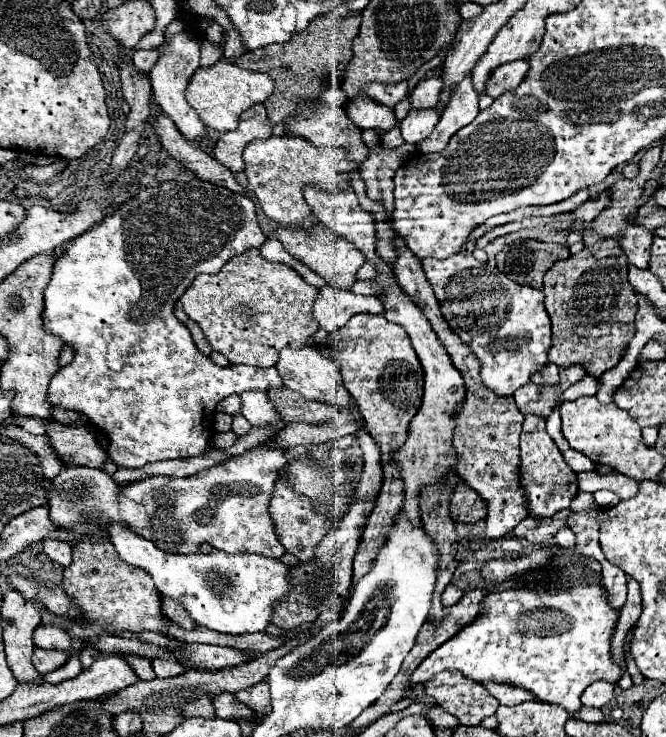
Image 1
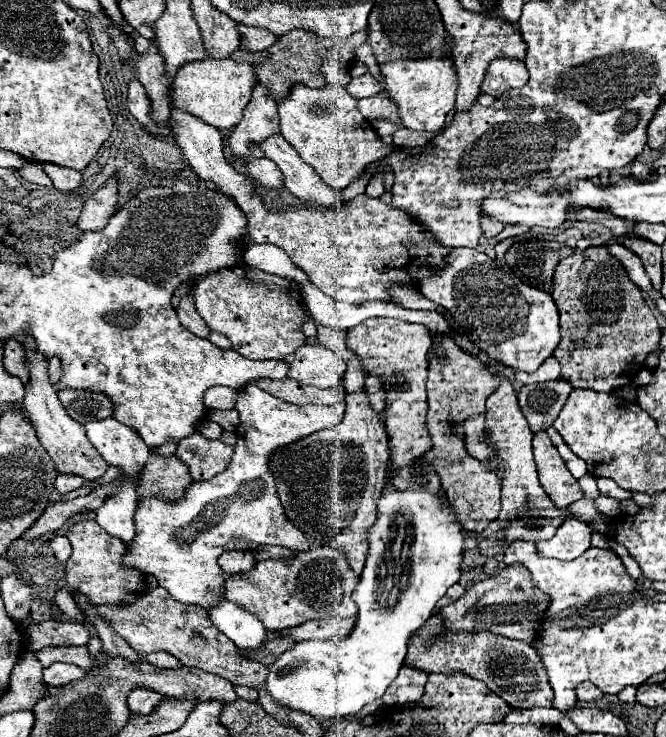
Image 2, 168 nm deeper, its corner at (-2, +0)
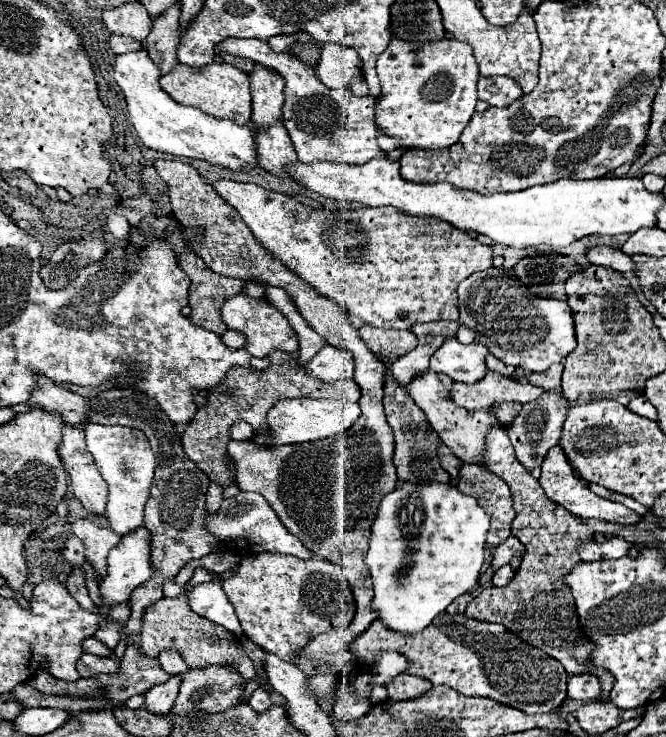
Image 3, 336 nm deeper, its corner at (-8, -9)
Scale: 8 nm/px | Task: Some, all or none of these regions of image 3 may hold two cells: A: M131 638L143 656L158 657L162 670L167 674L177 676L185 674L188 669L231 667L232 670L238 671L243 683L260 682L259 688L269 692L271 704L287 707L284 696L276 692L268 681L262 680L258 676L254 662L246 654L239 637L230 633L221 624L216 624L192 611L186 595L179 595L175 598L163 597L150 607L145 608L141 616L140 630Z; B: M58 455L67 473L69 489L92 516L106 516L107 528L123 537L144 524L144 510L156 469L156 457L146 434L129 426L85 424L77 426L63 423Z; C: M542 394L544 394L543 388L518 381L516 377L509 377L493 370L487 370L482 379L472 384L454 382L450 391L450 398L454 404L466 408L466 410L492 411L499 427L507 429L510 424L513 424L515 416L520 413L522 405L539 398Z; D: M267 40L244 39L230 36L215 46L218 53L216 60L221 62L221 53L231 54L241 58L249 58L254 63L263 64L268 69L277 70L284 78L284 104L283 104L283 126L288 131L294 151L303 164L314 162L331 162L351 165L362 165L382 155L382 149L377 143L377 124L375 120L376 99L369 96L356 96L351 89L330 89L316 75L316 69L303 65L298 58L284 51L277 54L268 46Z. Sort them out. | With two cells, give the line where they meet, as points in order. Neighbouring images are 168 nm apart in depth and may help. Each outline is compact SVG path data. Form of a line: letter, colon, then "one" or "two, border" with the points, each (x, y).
A: two, border (157, 656), (163, 650), (168, 648), (174, 649), (189, 668)
B: two, border (83, 426), (87, 450), (107, 484), (105, 515)
C: two, border (521, 405), (517, 401), (506, 400), (495, 403), (489, 409)
D: one

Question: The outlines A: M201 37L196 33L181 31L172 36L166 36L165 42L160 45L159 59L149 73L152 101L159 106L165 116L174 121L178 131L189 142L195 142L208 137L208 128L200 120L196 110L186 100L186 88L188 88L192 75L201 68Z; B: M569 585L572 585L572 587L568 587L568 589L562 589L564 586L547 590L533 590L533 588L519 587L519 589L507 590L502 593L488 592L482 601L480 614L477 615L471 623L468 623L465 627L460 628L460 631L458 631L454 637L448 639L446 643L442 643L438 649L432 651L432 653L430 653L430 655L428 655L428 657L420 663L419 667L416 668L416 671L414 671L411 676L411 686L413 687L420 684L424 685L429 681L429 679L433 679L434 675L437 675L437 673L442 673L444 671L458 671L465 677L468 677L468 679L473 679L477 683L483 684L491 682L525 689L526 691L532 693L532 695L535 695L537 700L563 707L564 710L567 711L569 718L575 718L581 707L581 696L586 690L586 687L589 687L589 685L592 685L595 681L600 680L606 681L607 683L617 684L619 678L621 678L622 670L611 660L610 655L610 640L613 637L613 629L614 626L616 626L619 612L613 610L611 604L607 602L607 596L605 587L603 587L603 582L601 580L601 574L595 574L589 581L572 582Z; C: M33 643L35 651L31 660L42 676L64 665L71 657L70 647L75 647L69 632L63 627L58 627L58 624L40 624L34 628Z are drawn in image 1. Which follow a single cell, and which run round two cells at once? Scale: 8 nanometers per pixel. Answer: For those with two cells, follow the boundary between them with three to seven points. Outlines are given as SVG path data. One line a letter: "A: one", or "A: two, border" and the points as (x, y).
A: one
B: one
C: two, border (35, 648), (56, 648), (69, 652)

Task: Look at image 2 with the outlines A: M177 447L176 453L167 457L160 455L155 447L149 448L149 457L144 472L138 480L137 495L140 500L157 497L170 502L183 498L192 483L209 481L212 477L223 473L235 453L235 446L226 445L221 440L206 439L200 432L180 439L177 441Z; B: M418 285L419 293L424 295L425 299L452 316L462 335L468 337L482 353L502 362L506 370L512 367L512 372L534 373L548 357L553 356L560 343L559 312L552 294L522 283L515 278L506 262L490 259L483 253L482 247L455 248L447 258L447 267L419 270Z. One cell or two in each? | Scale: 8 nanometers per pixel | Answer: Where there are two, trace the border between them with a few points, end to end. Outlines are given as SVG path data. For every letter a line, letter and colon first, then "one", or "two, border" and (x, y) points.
A: two, border (174, 454), (186, 465), (190, 476), (195, 481)
B: one

